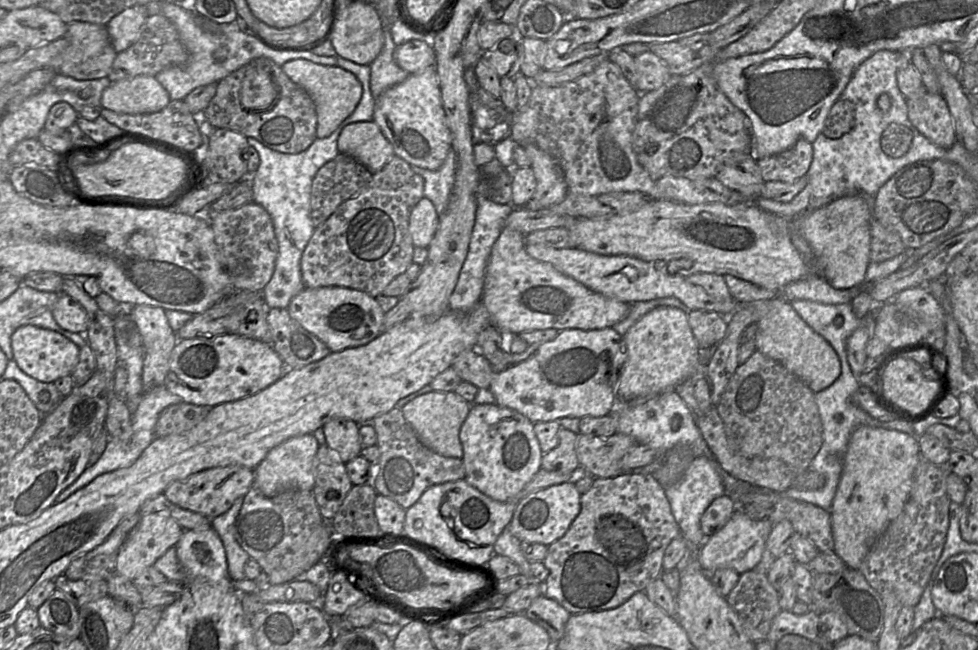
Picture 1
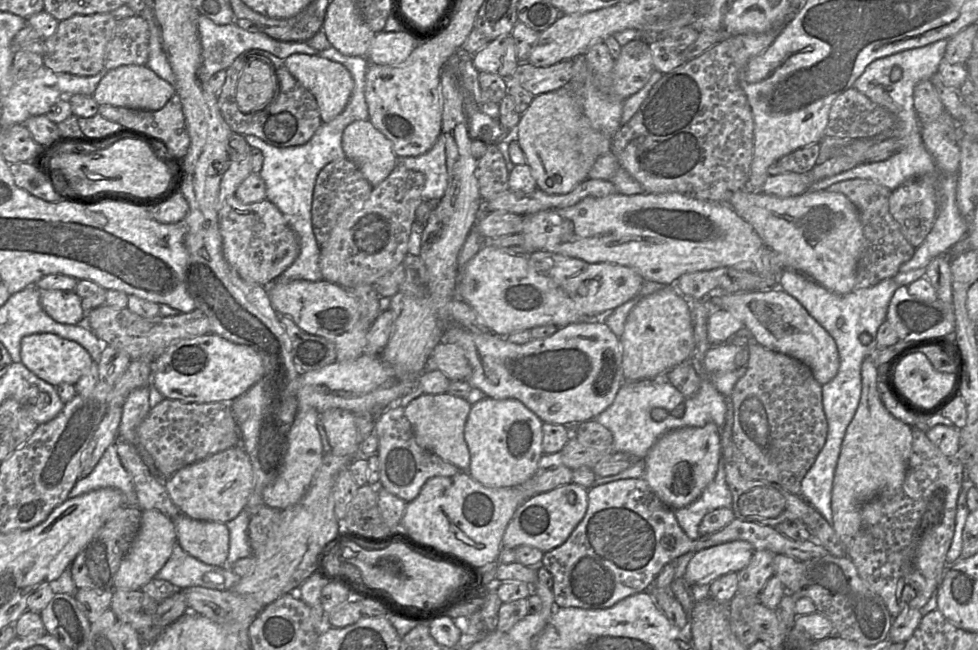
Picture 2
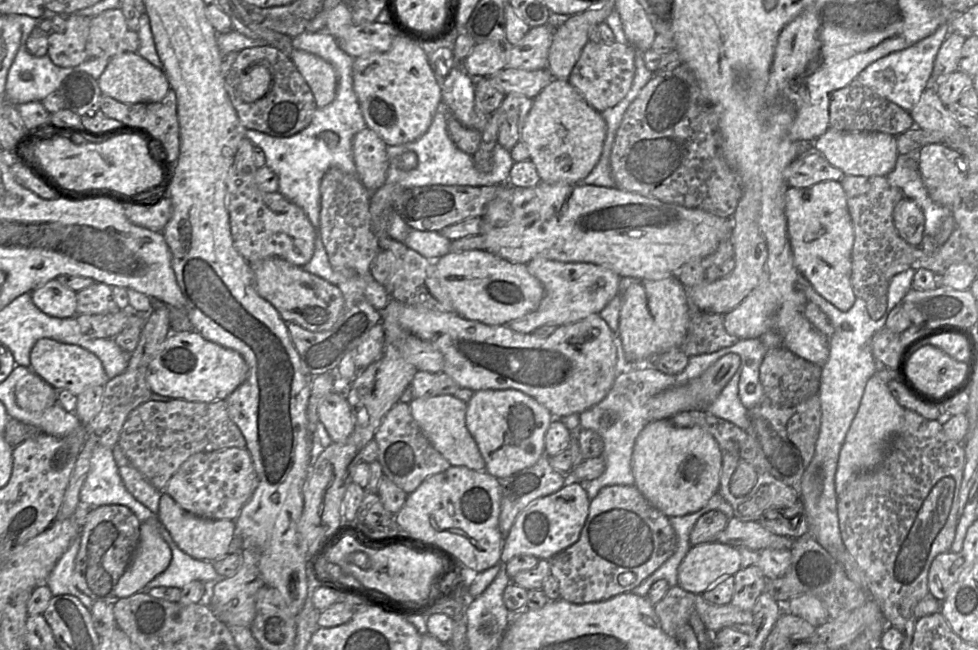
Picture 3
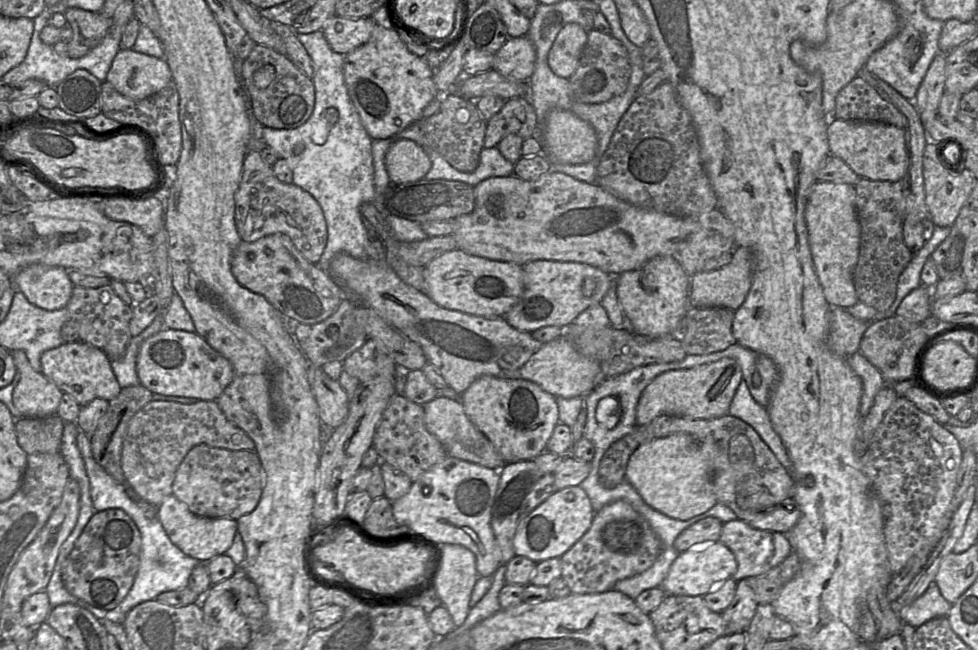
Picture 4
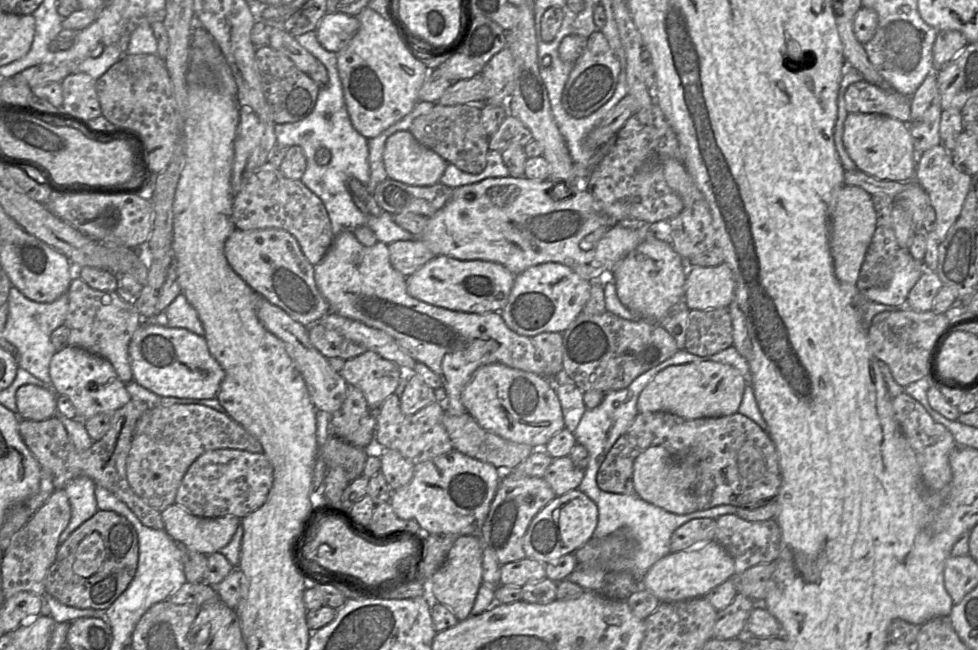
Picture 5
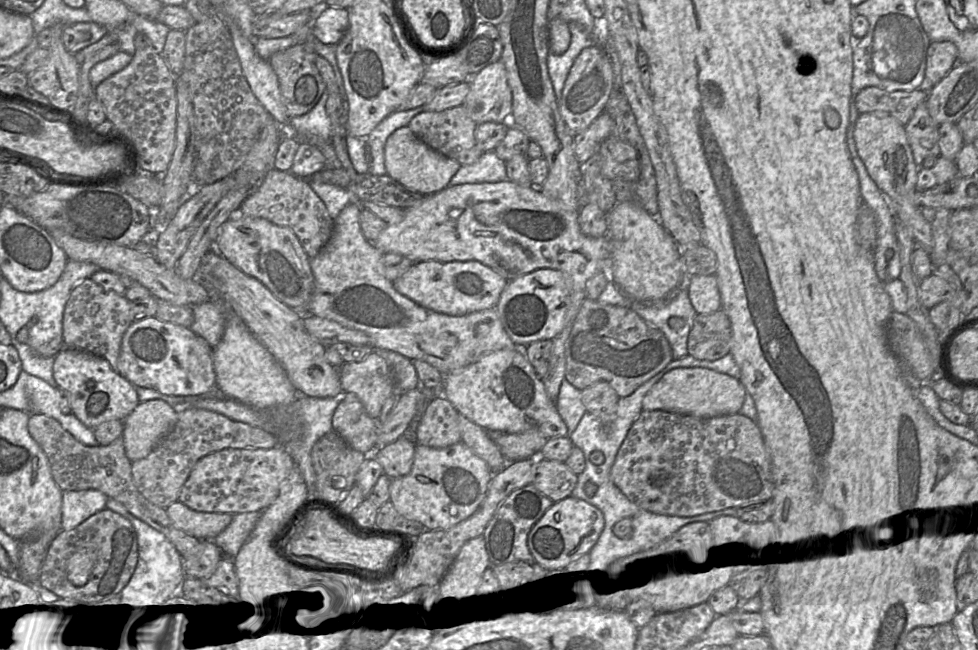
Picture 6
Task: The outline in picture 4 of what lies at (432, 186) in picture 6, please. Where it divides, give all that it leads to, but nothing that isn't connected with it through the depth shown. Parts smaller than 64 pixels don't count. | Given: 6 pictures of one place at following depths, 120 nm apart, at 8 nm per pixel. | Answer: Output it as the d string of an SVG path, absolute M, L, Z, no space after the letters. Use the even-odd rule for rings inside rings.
M402 139L388 149L385 166L391 183L404 184L422 180L431 168L431 161L420 145Z

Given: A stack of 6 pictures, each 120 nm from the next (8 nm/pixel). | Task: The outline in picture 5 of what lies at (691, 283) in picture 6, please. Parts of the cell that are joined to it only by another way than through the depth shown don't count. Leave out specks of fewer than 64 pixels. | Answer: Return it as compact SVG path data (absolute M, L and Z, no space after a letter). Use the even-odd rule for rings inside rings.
M725 262L713 267L689 267L684 305L690 310L728 307L733 300L734 291L734 276Z

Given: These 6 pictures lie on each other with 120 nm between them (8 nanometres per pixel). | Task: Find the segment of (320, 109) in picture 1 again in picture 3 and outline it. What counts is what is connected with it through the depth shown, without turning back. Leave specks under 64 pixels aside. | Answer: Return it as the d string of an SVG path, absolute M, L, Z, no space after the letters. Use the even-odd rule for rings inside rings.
M293 50L290 59L303 76L316 100L318 108L332 103L336 97L337 73L323 58L302 50Z

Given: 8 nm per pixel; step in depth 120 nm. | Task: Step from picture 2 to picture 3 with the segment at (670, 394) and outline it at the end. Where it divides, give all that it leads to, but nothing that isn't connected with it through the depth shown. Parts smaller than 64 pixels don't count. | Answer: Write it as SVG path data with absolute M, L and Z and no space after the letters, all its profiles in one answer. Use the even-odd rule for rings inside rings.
M638 365L620 370L608 394L595 406L580 414L574 413L560 418L560 421L573 434L579 429L595 431L603 440L601 457L605 462L605 471L598 478L584 483L588 499L591 501L598 492L612 485L634 485L631 458L637 436L650 422L647 414L648 400L668 388L681 386L679 374L667 375L651 365Z

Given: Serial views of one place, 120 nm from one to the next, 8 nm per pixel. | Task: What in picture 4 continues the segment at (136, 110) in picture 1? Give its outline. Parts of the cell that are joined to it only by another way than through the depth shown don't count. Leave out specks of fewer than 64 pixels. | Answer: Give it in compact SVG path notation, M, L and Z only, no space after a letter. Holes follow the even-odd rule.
M121 48L115 56L106 81L132 100L142 100L164 89L172 72L164 58L156 58L133 49Z

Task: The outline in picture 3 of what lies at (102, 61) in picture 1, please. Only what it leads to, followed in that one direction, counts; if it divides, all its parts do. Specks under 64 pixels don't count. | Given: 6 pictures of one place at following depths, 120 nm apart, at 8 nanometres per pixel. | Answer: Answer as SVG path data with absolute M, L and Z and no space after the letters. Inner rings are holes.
M66 16L66 29L62 33L48 35L47 55L59 67L76 67L89 59L86 42L92 17Z

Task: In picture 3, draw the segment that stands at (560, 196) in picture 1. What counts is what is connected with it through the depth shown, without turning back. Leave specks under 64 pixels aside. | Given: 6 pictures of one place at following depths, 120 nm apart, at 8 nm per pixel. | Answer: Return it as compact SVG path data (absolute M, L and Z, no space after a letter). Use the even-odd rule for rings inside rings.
M553 79L534 99L521 129L520 140L526 145L541 182L548 184L582 183L598 163L606 137L607 125L601 112L594 109L568 80Z

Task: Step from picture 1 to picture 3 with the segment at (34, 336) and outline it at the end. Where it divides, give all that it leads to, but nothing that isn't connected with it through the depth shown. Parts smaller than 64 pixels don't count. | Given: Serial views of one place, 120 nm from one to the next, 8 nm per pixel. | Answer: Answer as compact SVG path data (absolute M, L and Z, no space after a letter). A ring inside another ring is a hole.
M50 338L39 339L30 352L30 370L57 391L66 389L75 396L91 386L105 386L110 380L100 359L78 345L58 342Z

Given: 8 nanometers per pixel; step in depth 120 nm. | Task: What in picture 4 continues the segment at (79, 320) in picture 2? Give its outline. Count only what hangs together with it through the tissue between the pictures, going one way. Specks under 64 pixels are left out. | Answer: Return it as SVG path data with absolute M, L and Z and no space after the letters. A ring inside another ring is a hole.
M42 264L21 269L13 284L31 304L47 311L66 307L74 286L65 268Z

